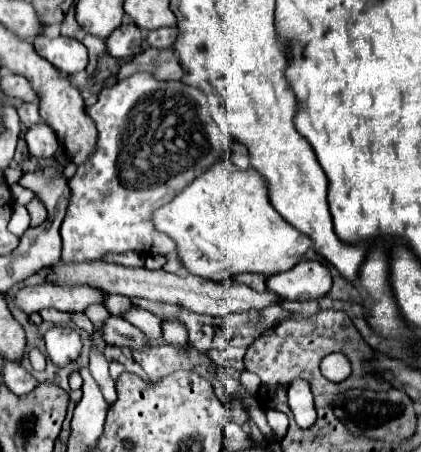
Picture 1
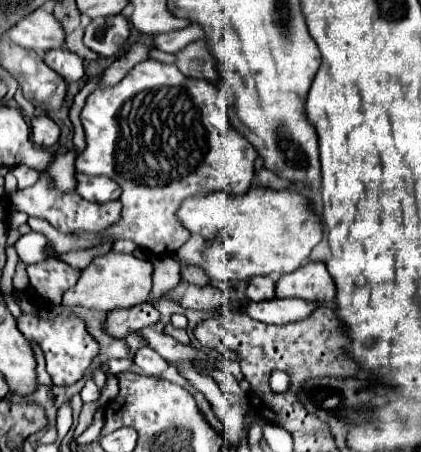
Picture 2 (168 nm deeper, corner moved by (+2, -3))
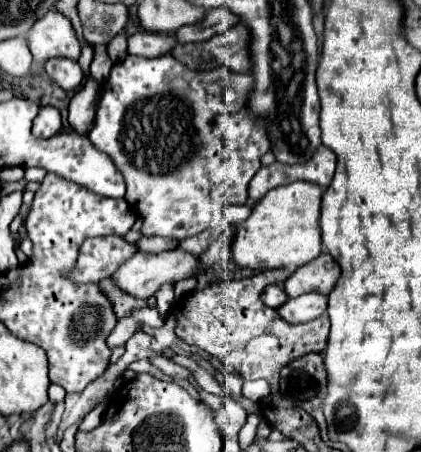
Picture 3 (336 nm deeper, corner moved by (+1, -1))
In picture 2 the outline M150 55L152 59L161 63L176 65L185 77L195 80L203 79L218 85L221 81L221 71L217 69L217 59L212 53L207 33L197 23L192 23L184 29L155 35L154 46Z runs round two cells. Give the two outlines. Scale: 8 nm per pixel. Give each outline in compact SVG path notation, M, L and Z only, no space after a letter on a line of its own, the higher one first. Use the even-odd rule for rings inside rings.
M192 23L184 27L184 29L155 35L153 47L167 53L177 53L187 47L189 43L204 37L207 37L206 31L204 31L199 24Z
M207 37L189 43L177 53L167 53L153 47L150 55L161 63L176 65L185 77L218 85L221 81L221 71L217 69L217 59Z

